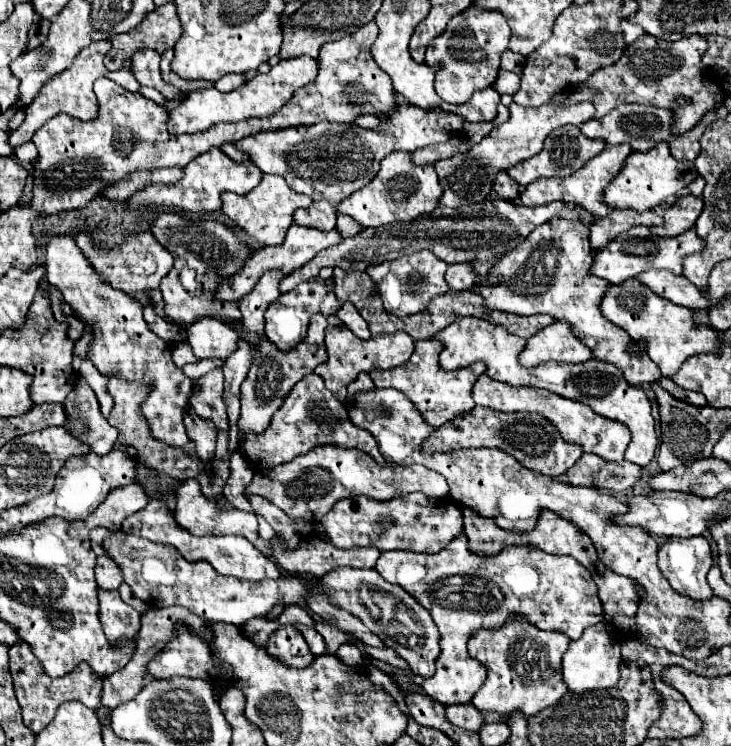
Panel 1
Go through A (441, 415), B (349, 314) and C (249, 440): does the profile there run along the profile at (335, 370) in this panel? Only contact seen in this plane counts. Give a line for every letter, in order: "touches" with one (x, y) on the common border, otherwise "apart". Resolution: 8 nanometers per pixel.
A: touches (396, 366)
B: touches (351, 330)
C: touches (323, 382)

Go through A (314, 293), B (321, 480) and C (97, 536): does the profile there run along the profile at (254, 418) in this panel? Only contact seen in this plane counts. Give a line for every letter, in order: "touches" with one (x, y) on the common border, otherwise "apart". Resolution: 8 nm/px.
A: touches (300, 341)
B: apart
C: apart

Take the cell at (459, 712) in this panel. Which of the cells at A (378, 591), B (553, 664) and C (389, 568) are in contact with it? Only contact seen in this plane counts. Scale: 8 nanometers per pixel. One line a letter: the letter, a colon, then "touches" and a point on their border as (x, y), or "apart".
A: apart
B: touches (475, 706)
C: touches (458, 704)

